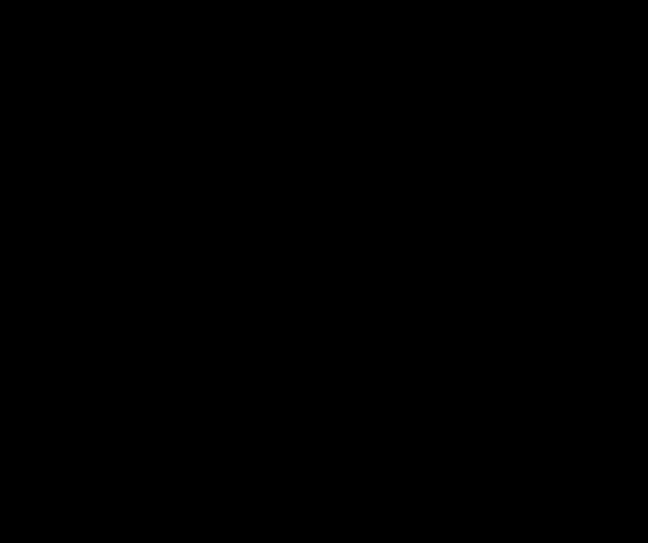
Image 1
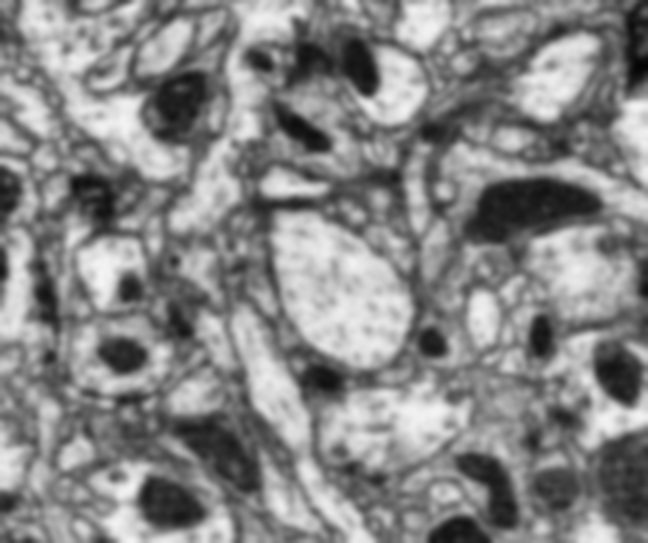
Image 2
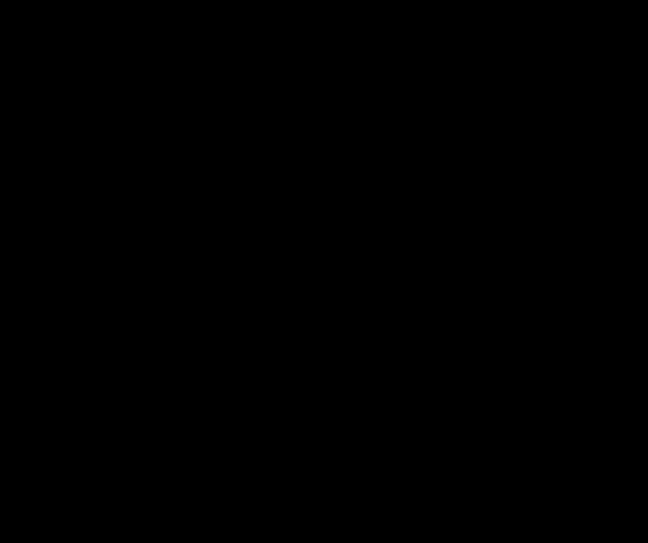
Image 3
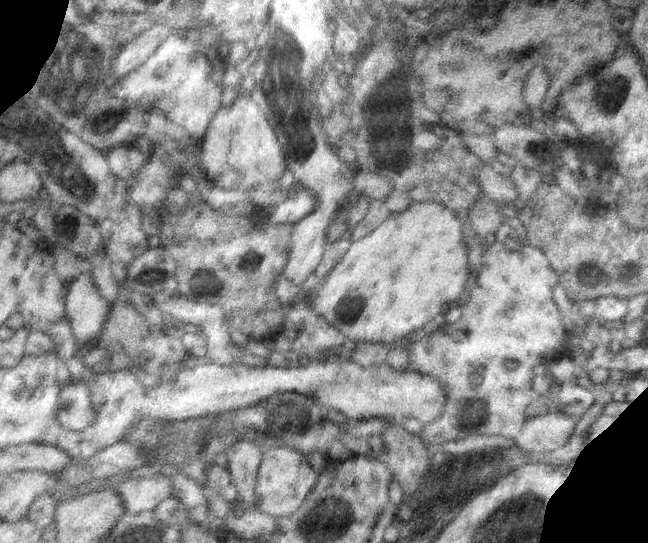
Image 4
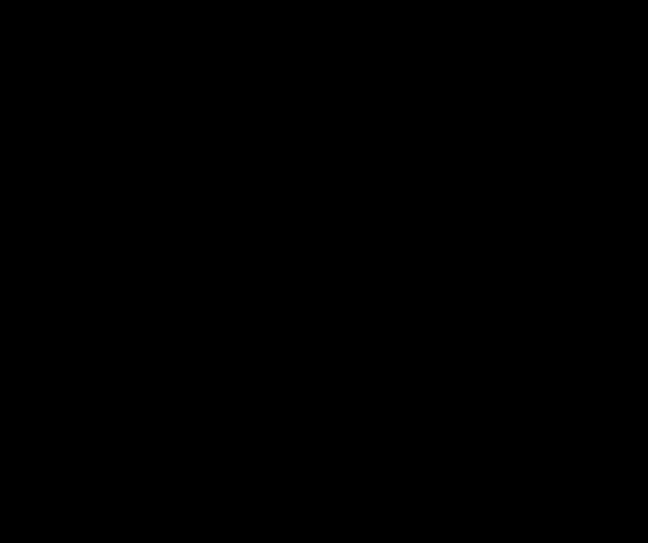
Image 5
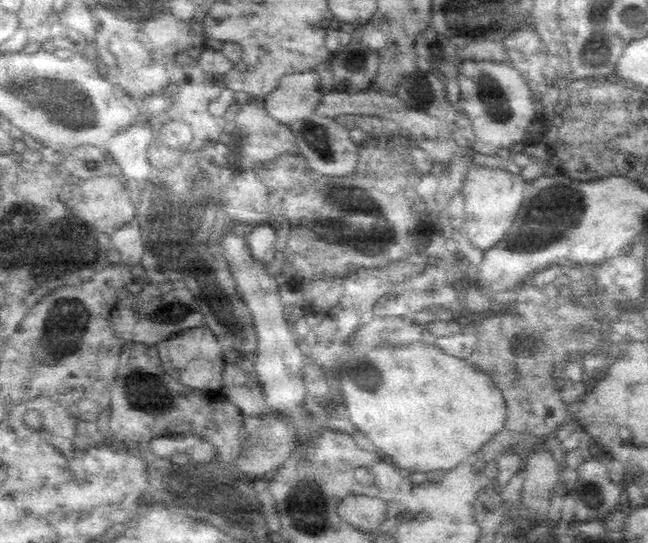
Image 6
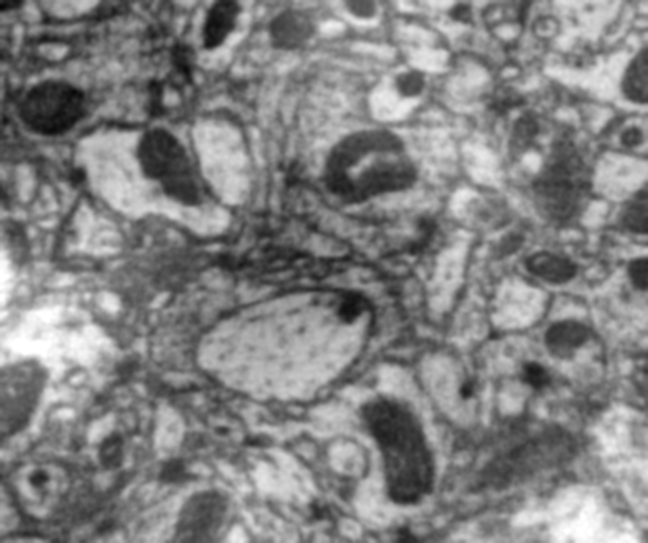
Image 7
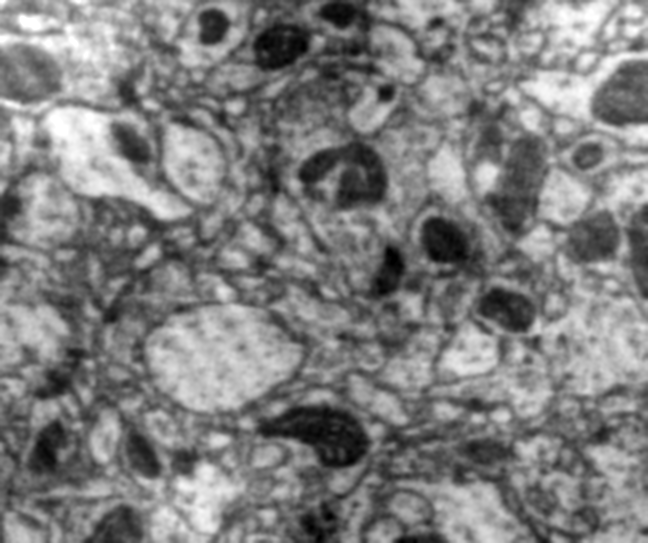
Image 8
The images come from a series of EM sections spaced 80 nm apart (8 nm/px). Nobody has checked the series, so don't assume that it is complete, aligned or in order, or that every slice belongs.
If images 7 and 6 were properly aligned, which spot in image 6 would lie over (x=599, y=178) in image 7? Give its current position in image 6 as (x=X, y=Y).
(x=128, y=208)

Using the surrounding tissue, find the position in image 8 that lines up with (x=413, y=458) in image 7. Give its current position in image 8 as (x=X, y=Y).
(x=343, y=444)

